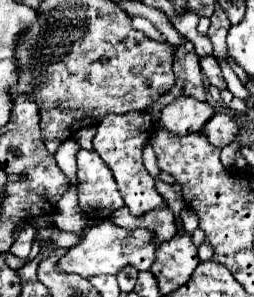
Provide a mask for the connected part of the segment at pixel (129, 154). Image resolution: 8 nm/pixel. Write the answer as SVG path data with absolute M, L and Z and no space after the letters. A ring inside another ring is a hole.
M128 112L126 116L110 114L110 116L104 116L104 120L98 126L98 134L92 140L94 150L112 170L118 184L118 192L134 216L142 216L148 210L166 206L166 200L154 188L154 178L146 172L142 164L142 148L150 138L148 132L154 132L154 124L148 112Z

